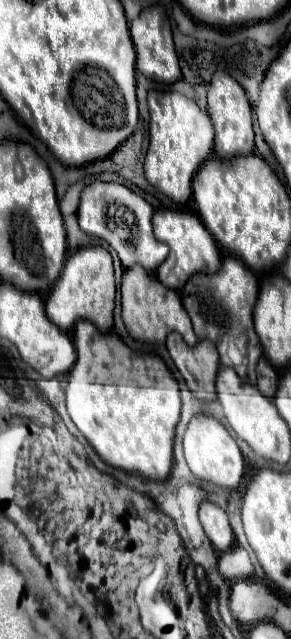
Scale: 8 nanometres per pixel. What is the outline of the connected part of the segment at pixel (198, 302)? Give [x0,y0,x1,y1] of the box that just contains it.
[181,258,261,384]

